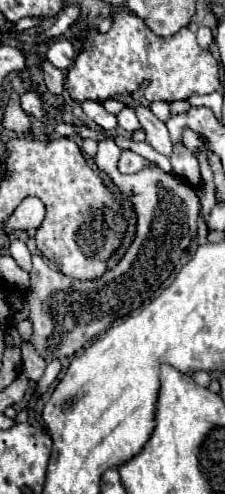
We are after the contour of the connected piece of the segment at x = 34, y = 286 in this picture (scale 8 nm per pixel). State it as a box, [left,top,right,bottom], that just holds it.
[27,140,199,358]

